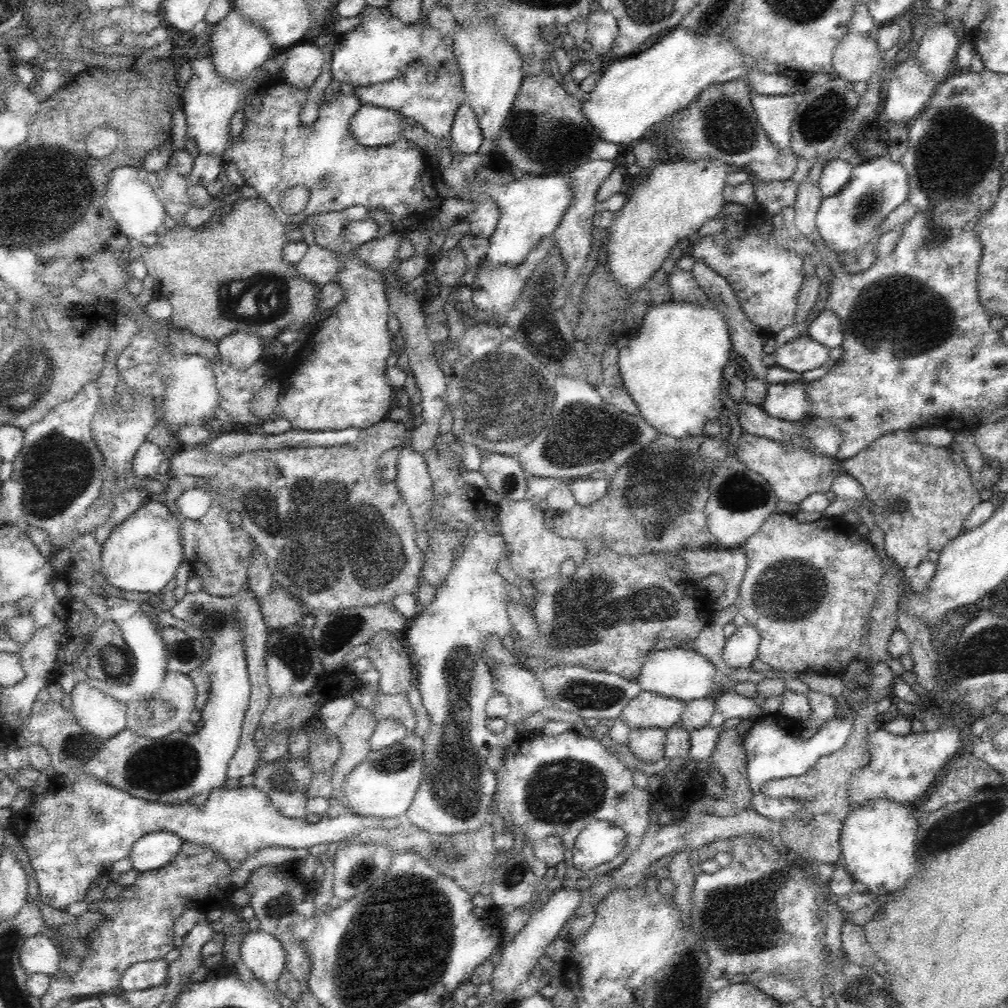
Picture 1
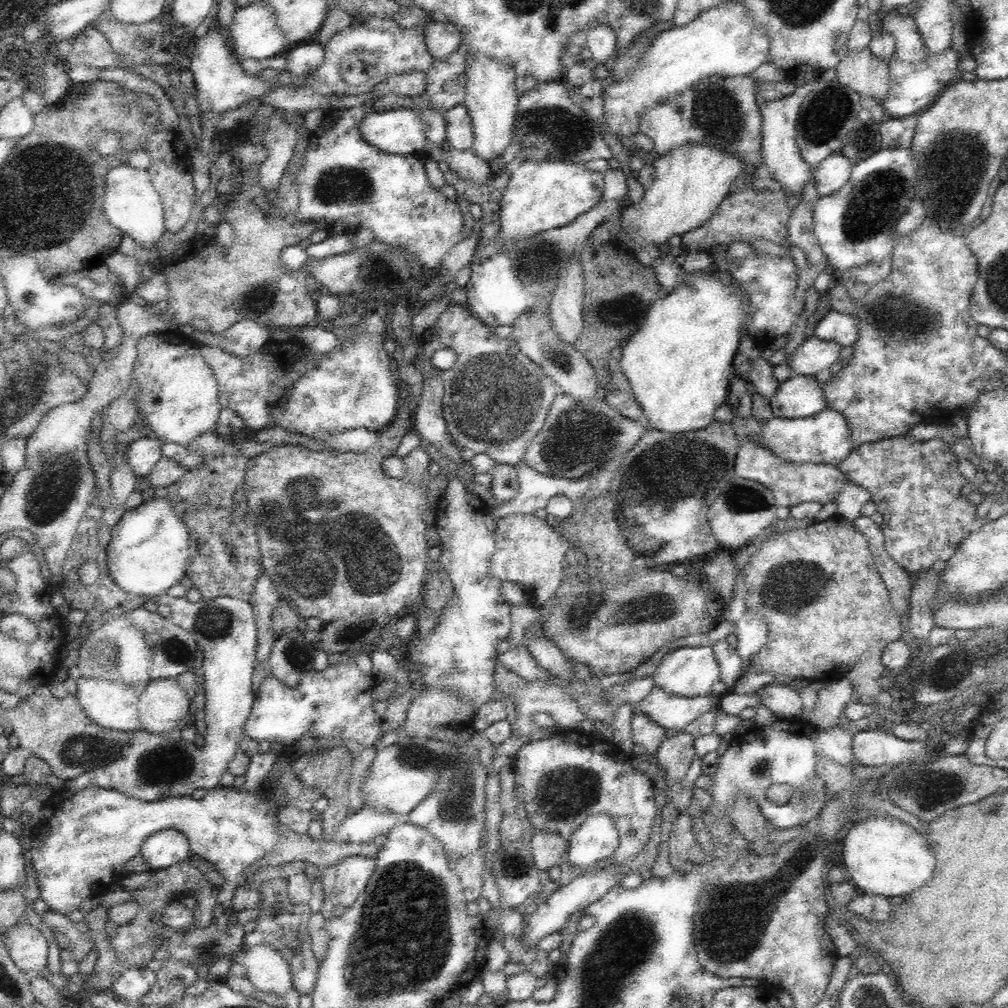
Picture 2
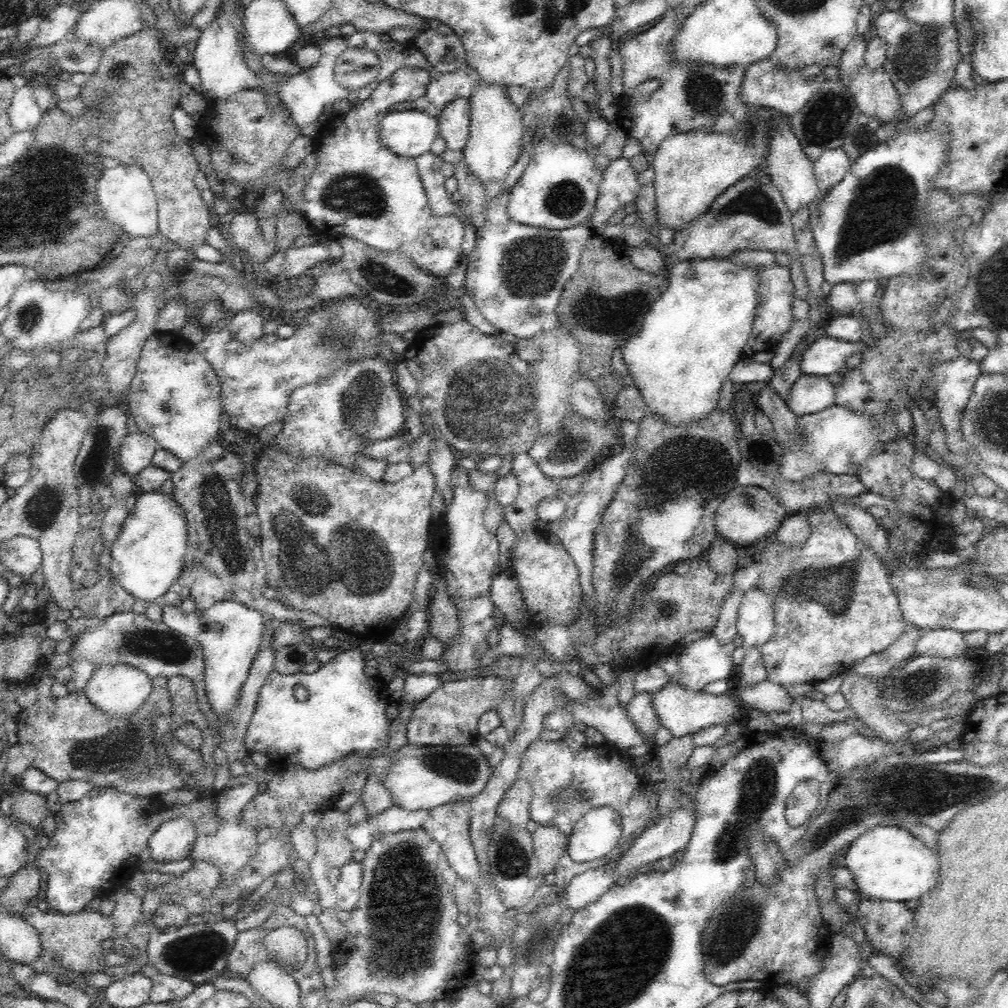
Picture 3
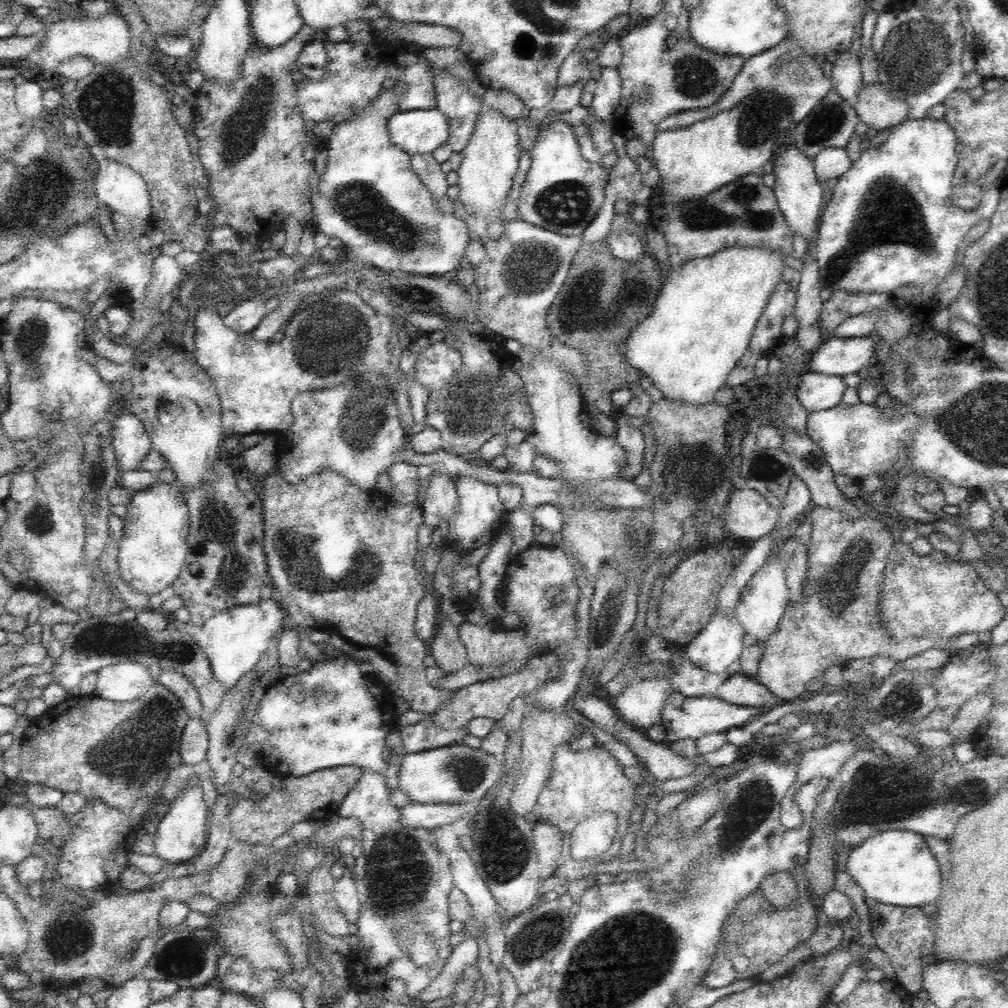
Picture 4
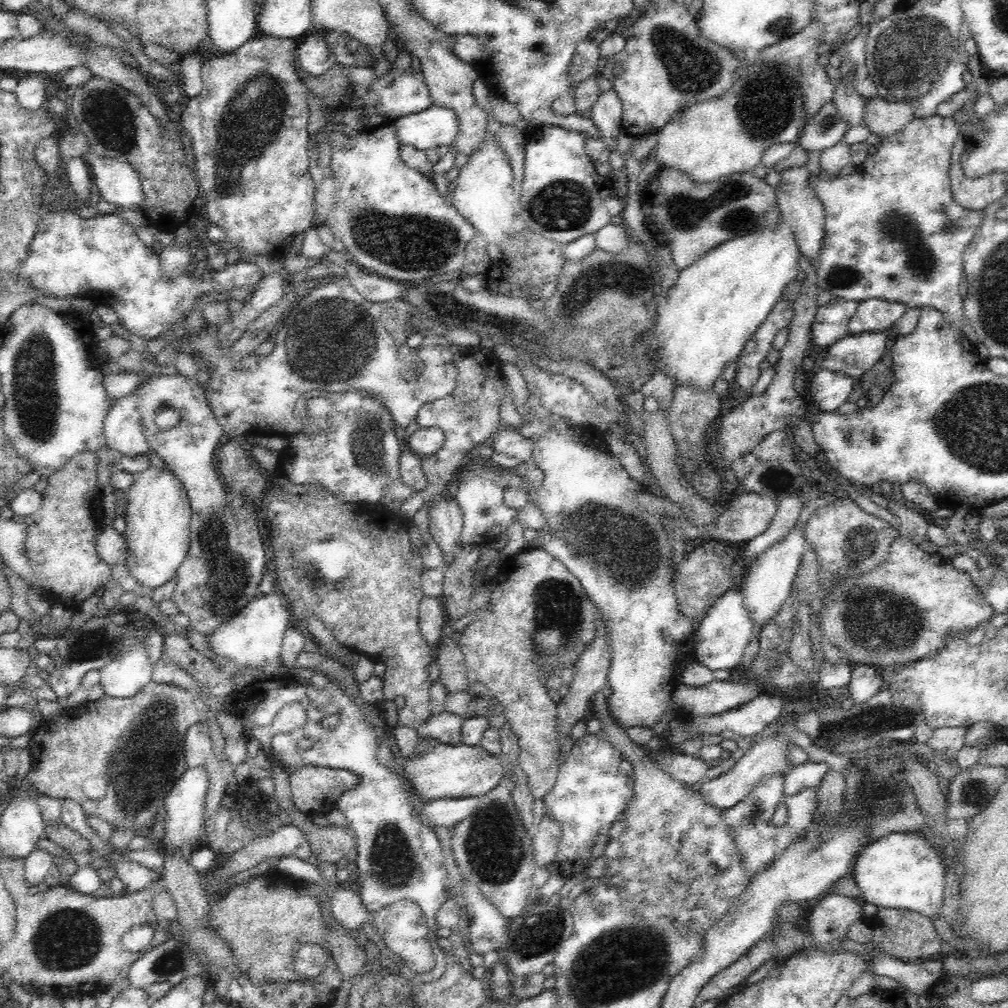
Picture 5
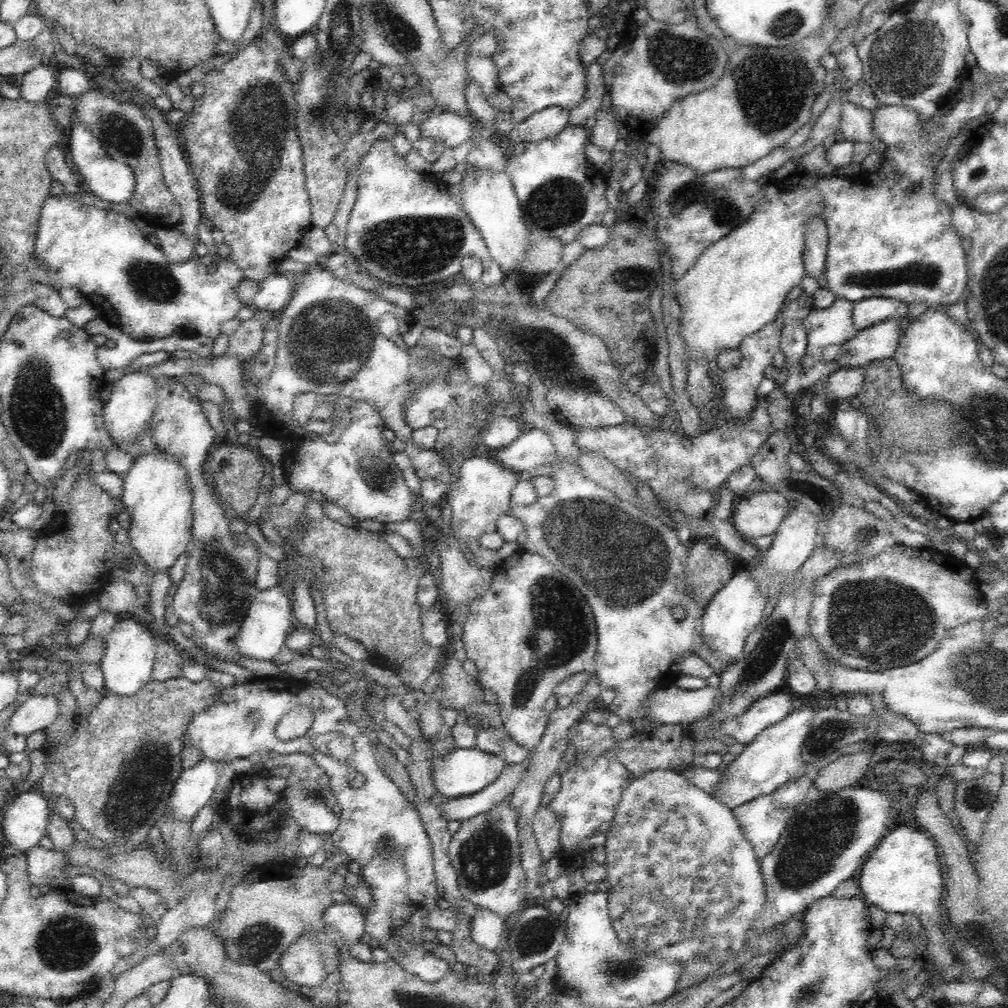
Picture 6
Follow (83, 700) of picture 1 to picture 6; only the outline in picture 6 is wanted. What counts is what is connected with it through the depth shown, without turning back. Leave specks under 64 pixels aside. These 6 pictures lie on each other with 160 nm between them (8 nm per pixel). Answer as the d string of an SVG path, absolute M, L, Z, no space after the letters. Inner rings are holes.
M119 617L113 631L105 642L101 671L104 675L105 688L118 697L130 697L137 694L146 681L151 679L156 662L157 642L153 633L134 619Z

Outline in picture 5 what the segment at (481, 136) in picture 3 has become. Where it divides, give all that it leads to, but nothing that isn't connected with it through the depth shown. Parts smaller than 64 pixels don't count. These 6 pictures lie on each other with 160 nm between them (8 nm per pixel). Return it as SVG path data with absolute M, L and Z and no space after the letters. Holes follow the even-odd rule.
M486 134L482 144L468 157L467 162L459 170L457 187L452 191L451 206L454 206L454 209L458 210L458 213L466 218L488 243L500 248L510 234L519 230L516 195L513 189L514 175L509 156L495 136Z

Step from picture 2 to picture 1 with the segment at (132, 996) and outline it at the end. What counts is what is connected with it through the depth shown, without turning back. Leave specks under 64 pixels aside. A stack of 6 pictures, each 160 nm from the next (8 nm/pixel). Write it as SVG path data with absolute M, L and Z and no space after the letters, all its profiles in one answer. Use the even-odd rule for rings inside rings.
M162 958L137 962L129 966L120 980L124 990L138 990L168 981L169 963Z

